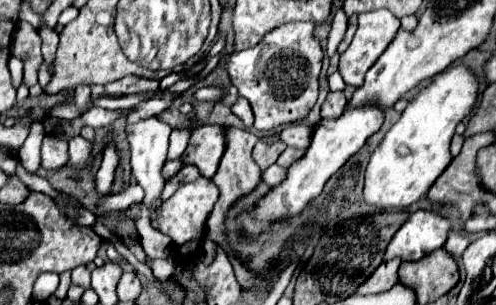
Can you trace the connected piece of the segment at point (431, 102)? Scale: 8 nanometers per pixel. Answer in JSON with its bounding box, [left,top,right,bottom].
[363,65,477,209]

